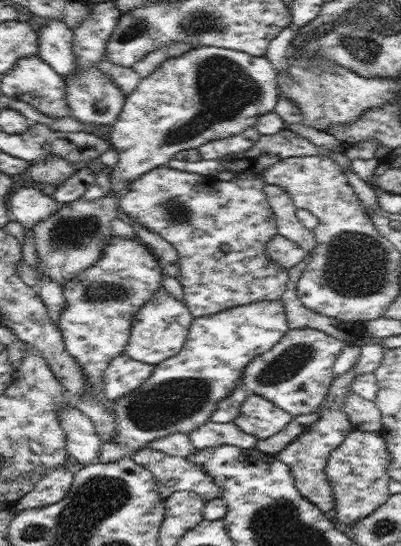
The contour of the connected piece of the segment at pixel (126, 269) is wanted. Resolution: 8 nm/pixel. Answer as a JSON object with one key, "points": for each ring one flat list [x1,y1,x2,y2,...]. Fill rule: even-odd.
{"points":[[112,235,102,258,62,285,64,311,58,328,66,352,80,363,89,382,87,394,74,400,74,403,82,414,92,420,102,443,108,442,117,434,115,416,108,413,107,398,103,391,104,371,113,358,124,353,134,314,148,300,152,300,158,290,164,290,161,285,163,275,157,256,154,256,151,247,145,242]]}

